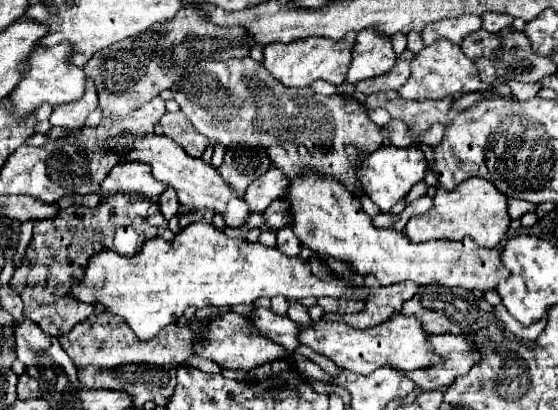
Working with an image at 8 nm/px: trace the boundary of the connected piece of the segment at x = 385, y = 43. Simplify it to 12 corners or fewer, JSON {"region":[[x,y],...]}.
{"region":[[362,30],[348,82],[386,74],[396,62],[390,38]]}

